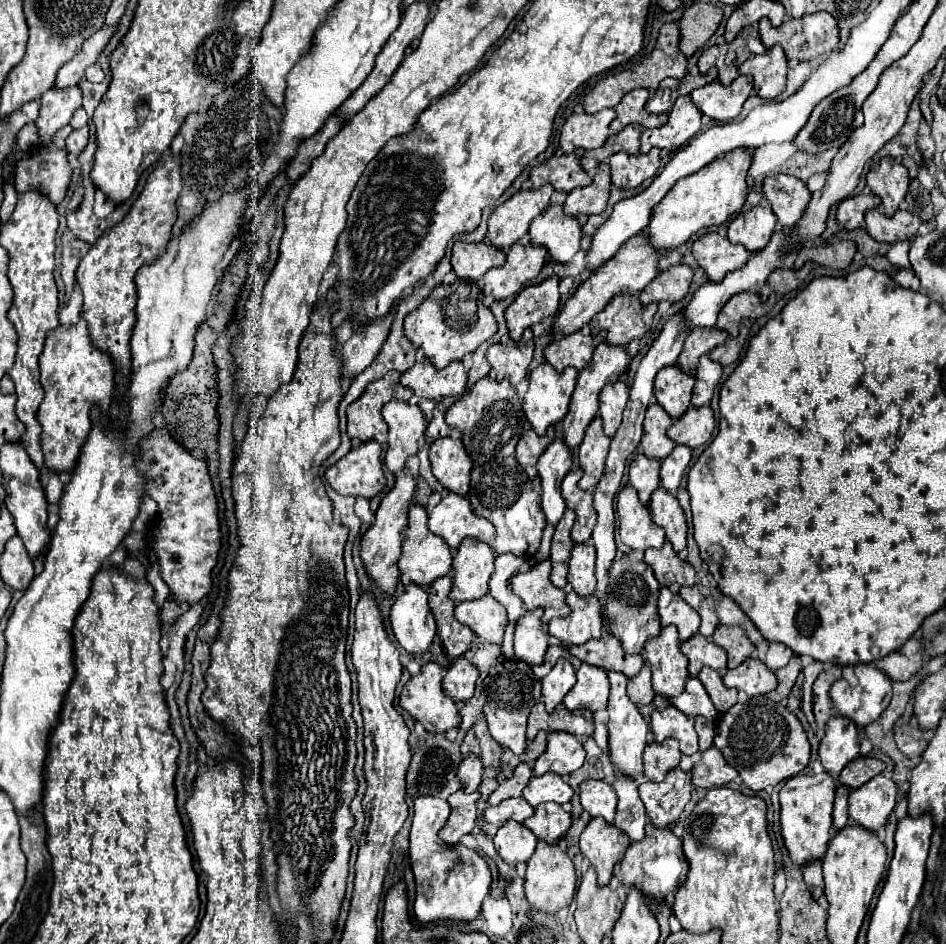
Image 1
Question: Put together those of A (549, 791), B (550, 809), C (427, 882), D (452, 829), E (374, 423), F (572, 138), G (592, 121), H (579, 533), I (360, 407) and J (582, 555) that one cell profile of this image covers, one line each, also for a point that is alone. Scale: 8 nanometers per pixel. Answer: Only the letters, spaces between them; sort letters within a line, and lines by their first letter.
A
B
C
D
E I
F G
H
J

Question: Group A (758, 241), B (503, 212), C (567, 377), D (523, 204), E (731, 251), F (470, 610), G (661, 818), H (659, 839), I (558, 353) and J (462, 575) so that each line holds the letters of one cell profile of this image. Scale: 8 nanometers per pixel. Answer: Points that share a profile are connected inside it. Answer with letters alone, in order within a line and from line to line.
A
B D
C
E
F
G
H
I
J

